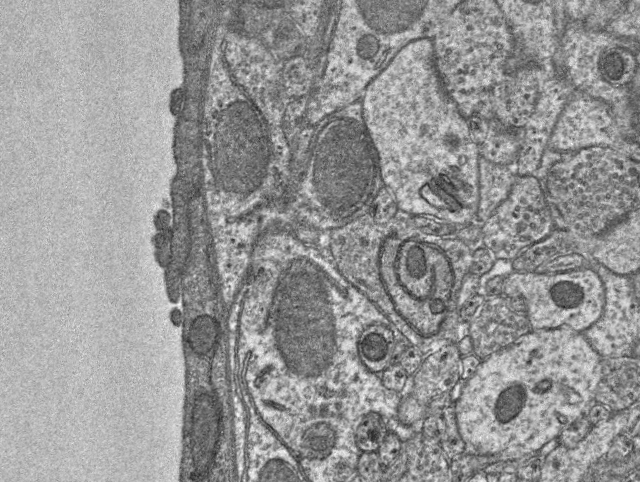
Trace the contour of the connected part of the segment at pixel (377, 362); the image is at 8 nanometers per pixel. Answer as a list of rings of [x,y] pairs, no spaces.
[[[369,326],[364,330],[358,342],[361,361],[371,372],[382,374],[388,368],[396,343],[397,340],[388,327]]]

